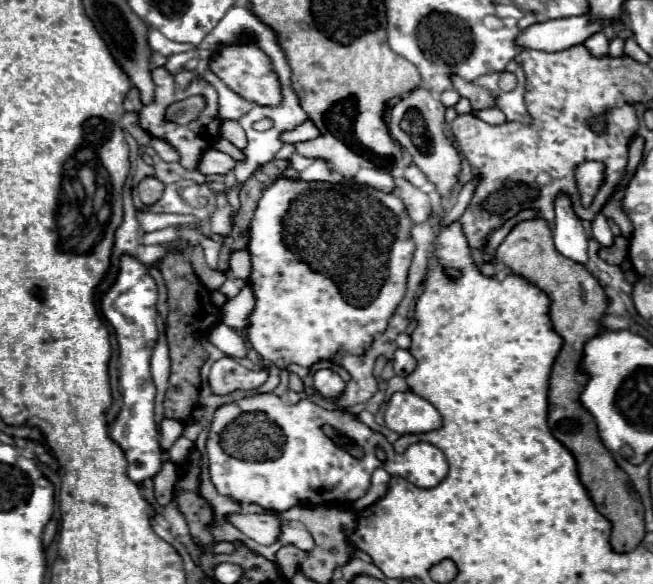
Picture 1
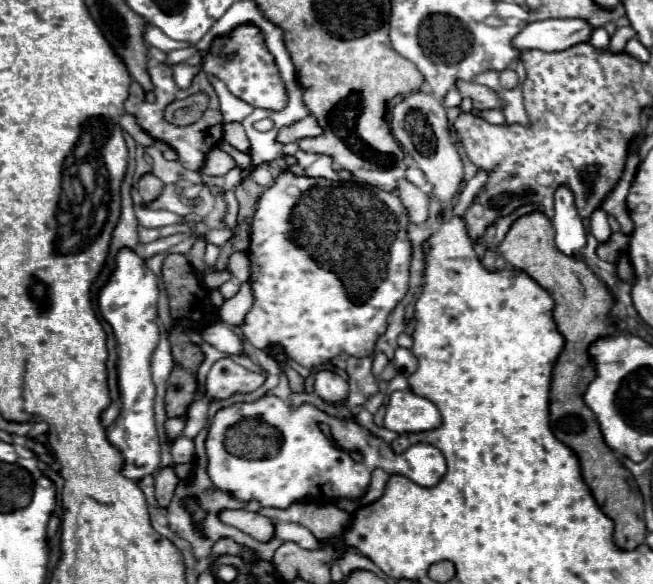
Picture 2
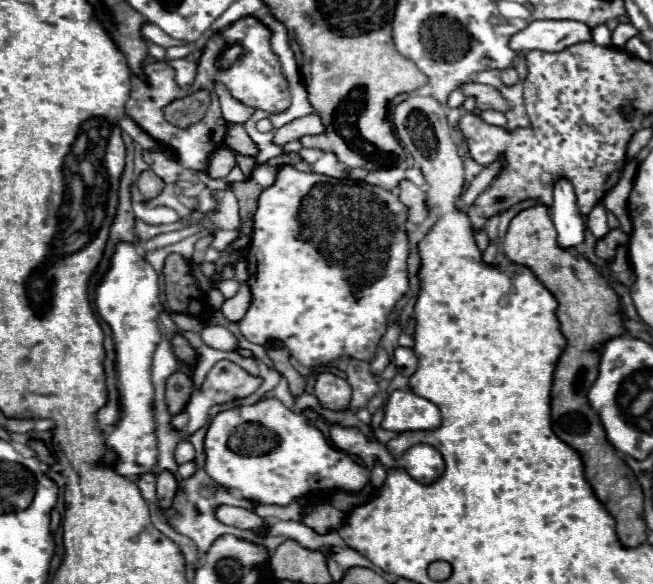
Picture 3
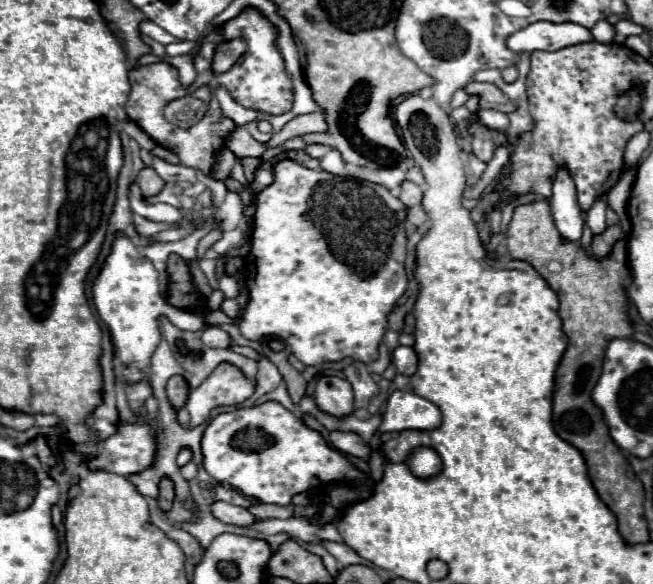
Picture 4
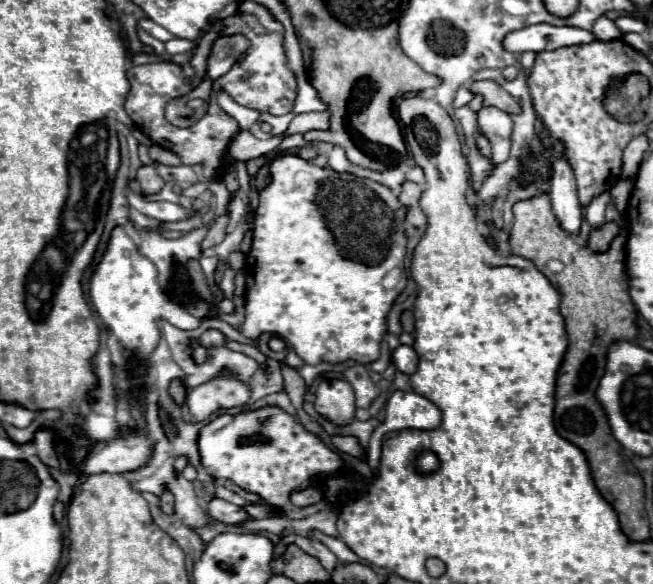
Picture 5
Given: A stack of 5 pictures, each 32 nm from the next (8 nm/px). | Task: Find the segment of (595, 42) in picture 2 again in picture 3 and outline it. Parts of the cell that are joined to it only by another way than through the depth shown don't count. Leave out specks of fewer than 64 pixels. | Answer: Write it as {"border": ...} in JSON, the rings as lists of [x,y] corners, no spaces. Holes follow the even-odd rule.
{"border":[[[602,24],[602,26],[596,26],[592,30],[592,42],[594,44],[600,44],[600,46],[610,46],[610,38],[612,38],[612,32]]]}

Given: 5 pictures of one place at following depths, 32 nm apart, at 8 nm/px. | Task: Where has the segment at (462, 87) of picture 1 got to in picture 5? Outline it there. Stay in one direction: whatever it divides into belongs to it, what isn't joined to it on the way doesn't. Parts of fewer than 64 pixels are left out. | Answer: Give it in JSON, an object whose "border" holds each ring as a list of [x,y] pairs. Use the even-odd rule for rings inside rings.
{"border":[[[472,82],[468,88],[472,94],[480,94],[484,96],[482,106],[496,106],[508,114],[518,114],[520,106],[514,98],[510,98],[510,94],[500,88],[496,82]]]}

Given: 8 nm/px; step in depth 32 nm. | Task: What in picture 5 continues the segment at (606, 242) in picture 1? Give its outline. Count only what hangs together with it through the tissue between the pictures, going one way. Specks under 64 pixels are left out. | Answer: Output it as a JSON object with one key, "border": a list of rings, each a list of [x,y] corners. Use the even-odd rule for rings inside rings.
{"border":[[[603,192],[595,196],[594,200],[590,202],[590,206],[586,208],[586,220],[588,220],[588,224],[590,224],[594,230],[600,228],[600,226],[606,222],[605,210],[608,202],[610,202],[610,193]]]}

